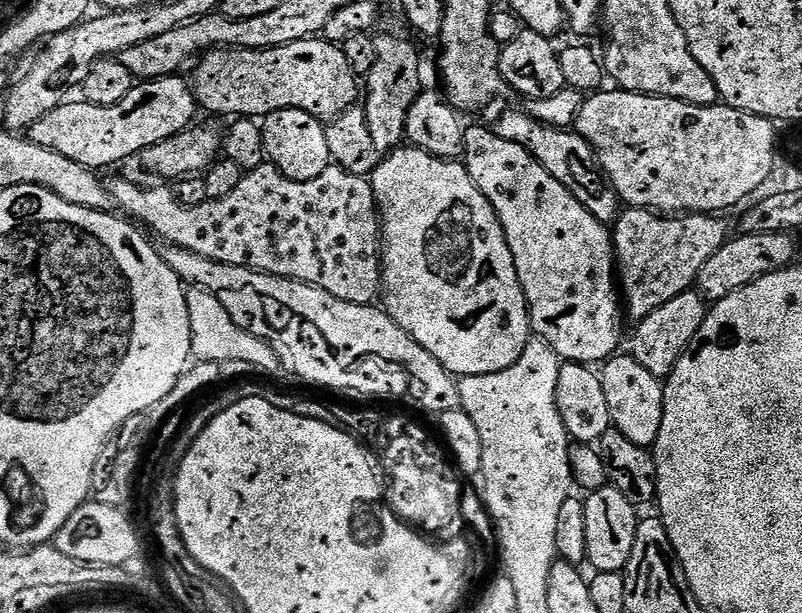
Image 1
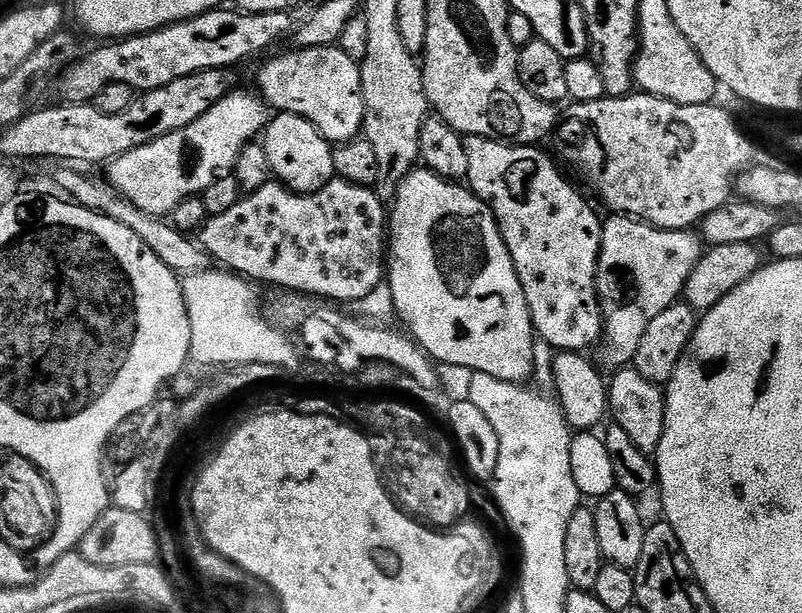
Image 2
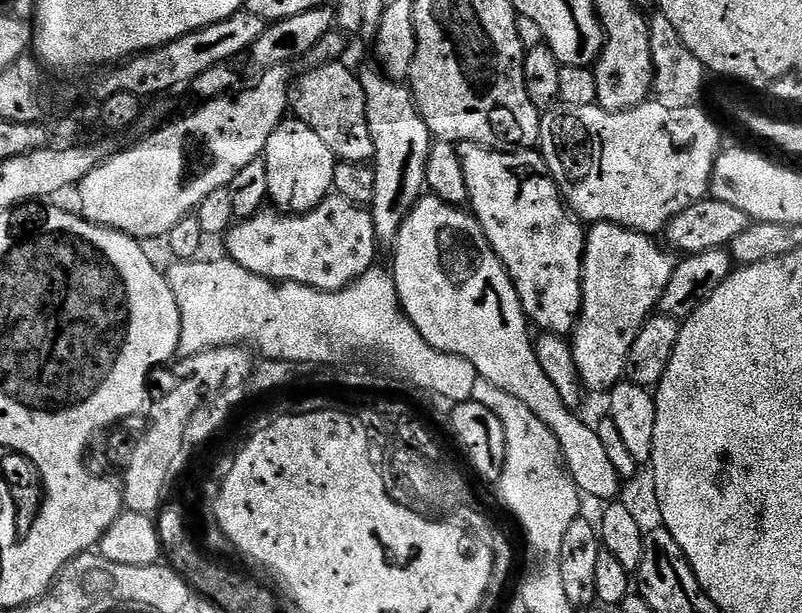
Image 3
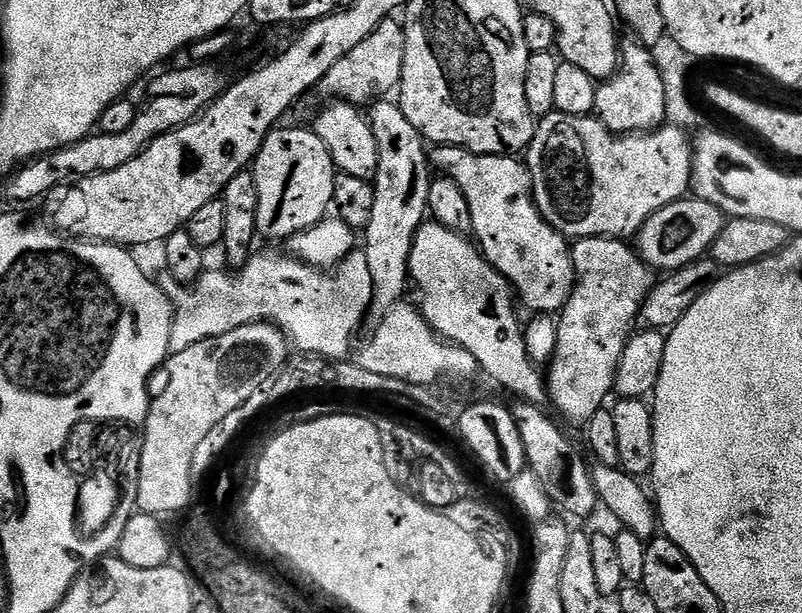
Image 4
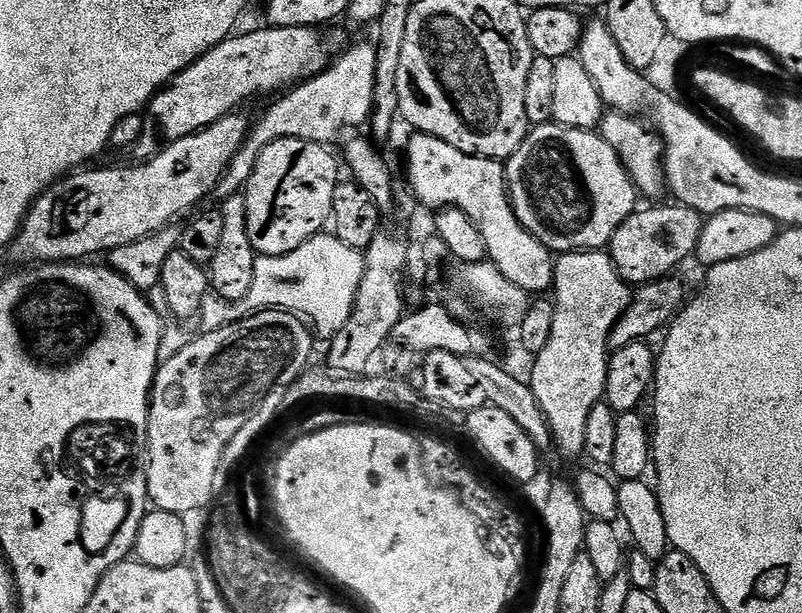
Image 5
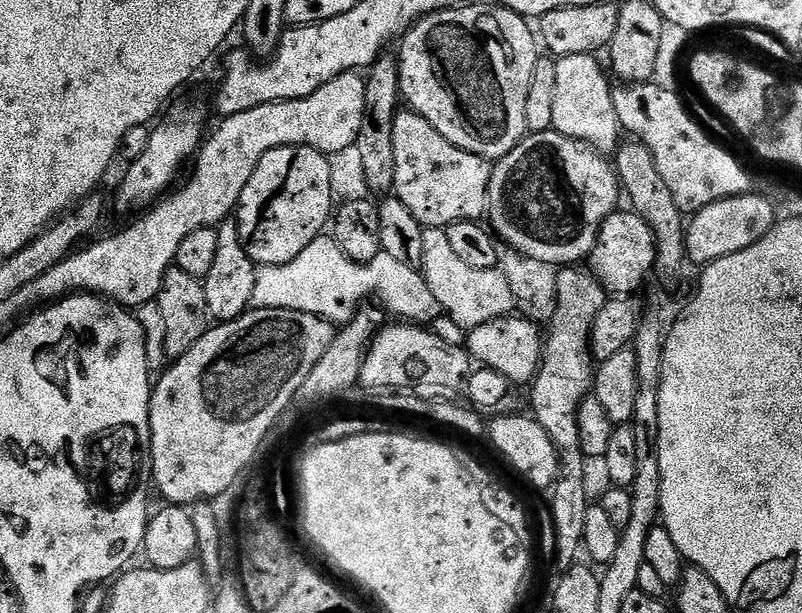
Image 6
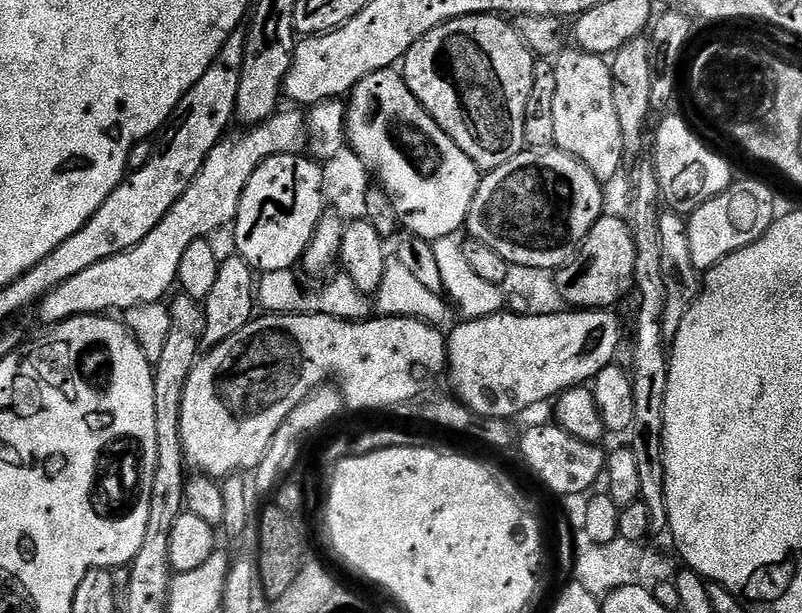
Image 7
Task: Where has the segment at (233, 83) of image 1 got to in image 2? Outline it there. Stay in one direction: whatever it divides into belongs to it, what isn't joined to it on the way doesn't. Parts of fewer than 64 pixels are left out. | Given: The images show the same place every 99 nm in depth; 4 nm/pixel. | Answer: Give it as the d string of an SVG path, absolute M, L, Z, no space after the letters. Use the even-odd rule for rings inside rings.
M339 45L330 47L308 47L308 48L292 48L290 52L280 54L268 61L258 72L258 88L259 95L271 109L277 113L292 113L295 116L306 118L308 122L315 126L319 133L328 140L331 144L344 143L352 139L357 139L363 131L364 116L365 116L365 95L362 94L362 82L359 61L350 58L345 51L340 49Z

